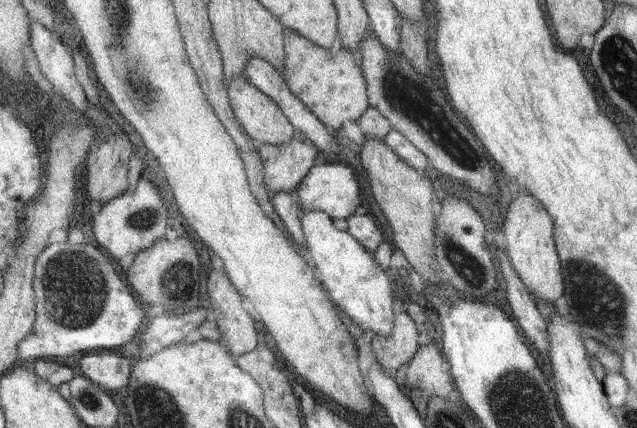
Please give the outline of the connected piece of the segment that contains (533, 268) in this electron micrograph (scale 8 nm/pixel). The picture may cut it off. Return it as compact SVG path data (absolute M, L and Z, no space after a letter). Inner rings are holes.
M516 194L516 198L508 204L508 214L502 224L500 236L504 242L506 254L510 258L510 264L516 270L522 284L526 286L526 290L544 302L556 302L562 296L562 290L566 290L566 286L562 286L562 280L564 280L564 274L560 274L562 264L558 264L556 252L554 252L554 246L556 246L554 222L550 220L550 214L546 212L546 208L536 198L530 198L528 194L524 196Z

